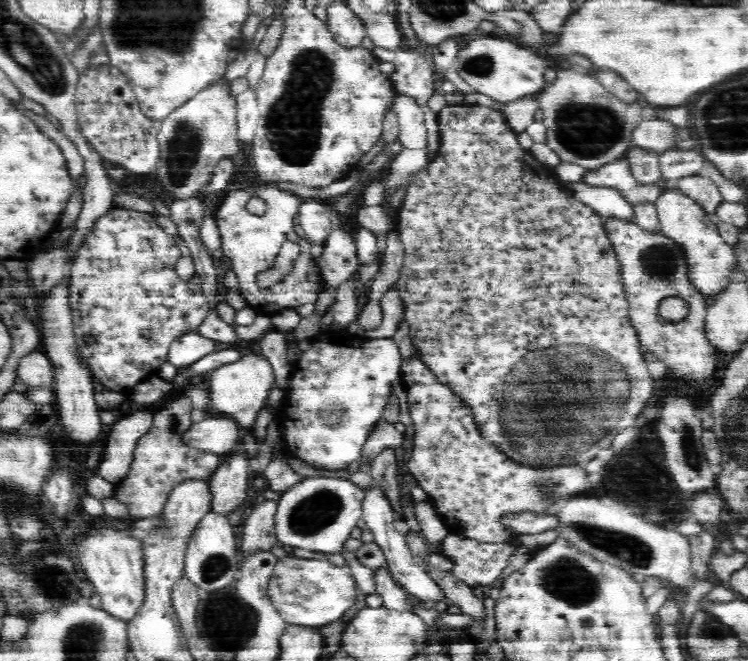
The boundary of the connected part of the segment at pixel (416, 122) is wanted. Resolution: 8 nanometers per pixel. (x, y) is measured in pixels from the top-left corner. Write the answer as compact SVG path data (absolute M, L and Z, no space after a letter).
M396 92L392 111L399 126L398 141L403 150L425 149L427 146L426 116L422 105L405 92Z

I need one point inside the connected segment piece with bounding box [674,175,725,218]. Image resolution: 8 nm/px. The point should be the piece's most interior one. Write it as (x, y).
(702, 191)

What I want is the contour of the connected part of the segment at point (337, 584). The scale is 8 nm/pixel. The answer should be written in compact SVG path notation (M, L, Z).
M289 554L277 559L273 572L266 584L270 604L286 624L321 628L332 622L346 619L355 611L355 578L350 572L350 565L336 566L327 558L316 560L295 557Z

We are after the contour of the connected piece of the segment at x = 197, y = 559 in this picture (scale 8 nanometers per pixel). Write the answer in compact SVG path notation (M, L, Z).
M208 513L201 518L186 547L183 574L200 590L212 592L226 588L238 576L239 562L236 557L236 527L228 517Z

